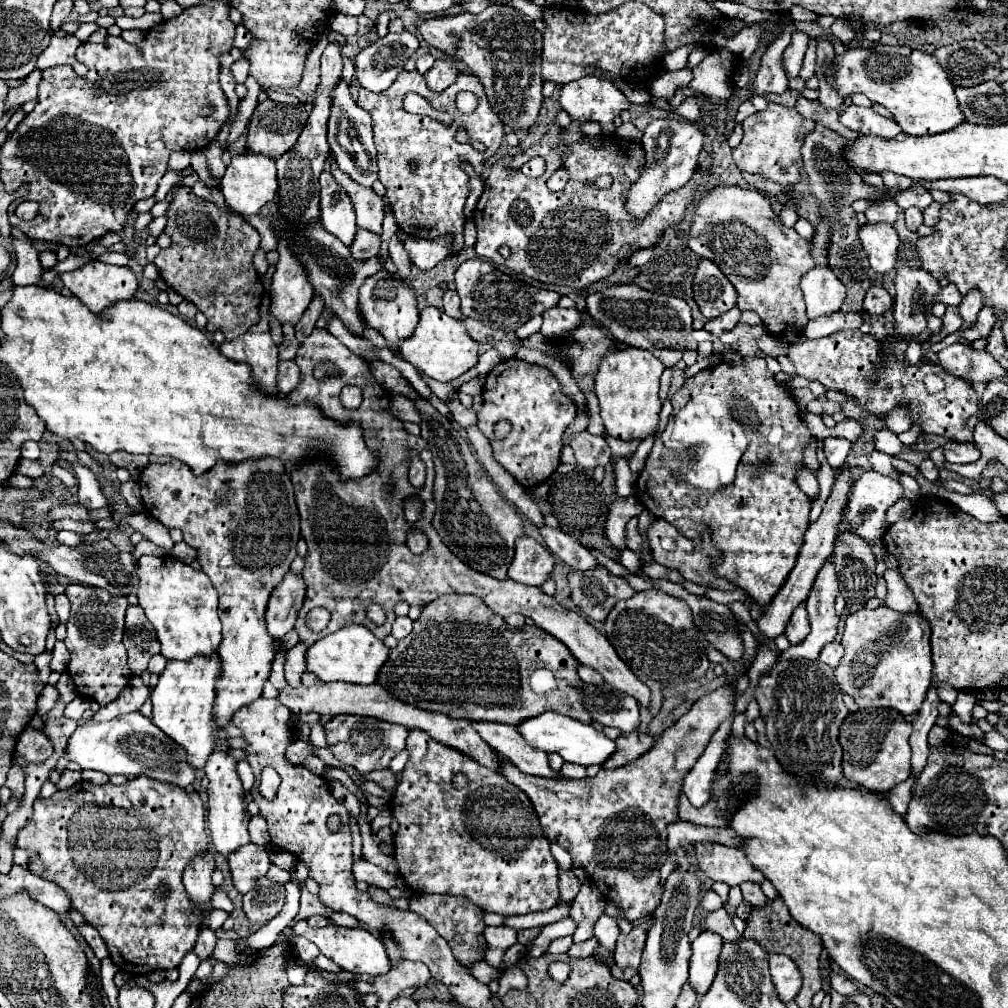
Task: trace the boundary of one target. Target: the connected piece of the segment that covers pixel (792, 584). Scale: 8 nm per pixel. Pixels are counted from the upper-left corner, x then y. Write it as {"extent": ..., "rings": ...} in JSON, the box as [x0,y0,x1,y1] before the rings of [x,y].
{"extent":[757,470,851,640],"rings":[[[843,470],[841,476],[839,476],[839,480],[835,482],[835,486],[833,486],[833,490],[831,490],[827,502],[825,502],[825,508],[823,508],[821,516],[809,526],[809,530],[807,530],[807,534],[805,534],[805,544],[803,544],[803,548],[801,548],[801,552],[799,552],[797,564],[795,564],[795,568],[791,570],[787,582],[785,582],[783,588],[777,592],[777,596],[771,600],[771,604],[769,604],[767,610],[765,610],[765,614],[757,620],[757,626],[759,626],[759,630],[761,630],[761,634],[763,634],[765,638],[773,640],[773,638],[777,638],[779,634],[785,632],[785,626],[787,626],[787,620],[791,618],[791,612],[793,612],[801,602],[807,600],[807,596],[809,596],[809,592],[811,592],[811,588],[813,588],[813,582],[815,582],[817,572],[819,572],[819,570],[823,568],[823,564],[831,558],[833,548],[835,548],[835,530],[837,530],[841,512],[843,512],[843,508],[845,508],[845,504],[847,504],[849,490],[851,490],[849,472]]]}

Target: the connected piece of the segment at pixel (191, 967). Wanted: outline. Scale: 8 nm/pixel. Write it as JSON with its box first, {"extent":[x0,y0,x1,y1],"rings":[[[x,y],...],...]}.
{"extent":[179,950,199,984],"rings":[[[191,950],[191,952],[181,960],[181,966],[179,966],[179,972],[181,972],[181,974],[179,974],[179,982],[189,984],[193,972],[197,970],[197,966],[199,966],[199,960],[195,958],[195,952]]]}

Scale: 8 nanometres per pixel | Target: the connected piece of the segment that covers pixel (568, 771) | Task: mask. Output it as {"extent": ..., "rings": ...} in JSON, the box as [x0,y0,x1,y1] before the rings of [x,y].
{"extent":[561,764,587,780],"rings":[[[563,764],[563,768],[561,768],[561,774],[565,776],[565,778],[577,778],[577,780],[581,780],[581,778],[585,778],[587,776],[587,770],[583,770],[581,766],[577,766],[577,764]]]}

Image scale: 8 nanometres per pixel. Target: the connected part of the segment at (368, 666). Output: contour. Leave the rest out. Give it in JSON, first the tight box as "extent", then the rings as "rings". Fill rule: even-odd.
{"extent":[307,624,389,684],"rings":[[[359,624],[345,626],[323,640],[315,642],[307,652],[307,670],[317,674],[323,682],[351,682],[351,684],[375,684],[379,668],[387,662],[389,648],[371,632]]]}

